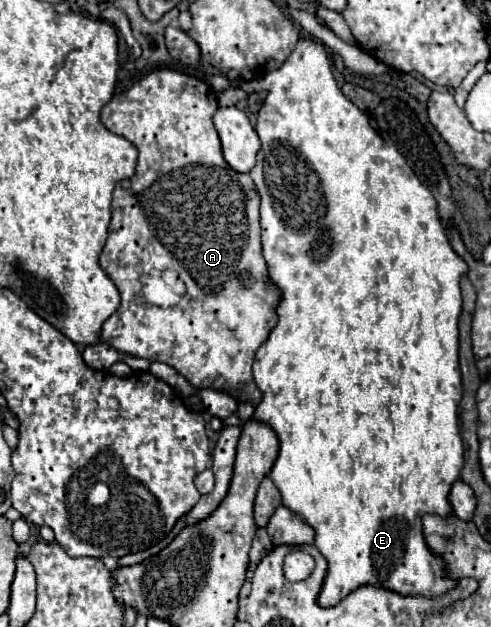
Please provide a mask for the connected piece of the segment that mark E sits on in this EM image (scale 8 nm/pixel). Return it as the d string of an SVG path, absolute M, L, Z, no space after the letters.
M300 39L294 53L286 59L286 63L276 69L276 71L270 71L266 77L259 79L253 79L251 81L244 82L242 86L243 90L266 90L268 91L268 97L258 113L258 123L256 123L256 133L262 141L262 149L258 153L258 163L256 167L250 171L254 183L256 183L256 189L262 197L262 205L260 205L260 223L262 223L262 247L264 247L264 259L266 259L266 265L268 265L268 275L270 279L278 285L278 289L282 291L282 301L278 305L278 323L276 327L272 329L272 333L268 335L268 339L260 345L260 349L256 351L256 359L254 359L254 367L268 367L268 389L264 391L266 395L262 395L262 401L260 405L256 407L252 419L254 421L260 421L260 423L266 423L268 427L274 429L278 441L280 441L280 455L270 471L270 479L276 483L276 487L280 489L282 493L282 503L294 511L296 515L300 515L312 529L314 529L314 547L326 557L328 561L328 571L326 571L326 577L324 577L324 583L322 583L322 589L318 593L318 605L320 607L334 607L338 605L348 593L356 591L358 587L362 585L372 585L372 587L382 587L386 591L394 591L398 595L422 595L422 597L440 597L448 591L452 591L458 581L452 579L448 575L448 567L446 567L446 561L442 559L442 555L434 553L426 541L424 541L424 531L422 531L422 515L426 513L432 513L432 515L440 515L440 517L448 517L452 513L452 505L450 505L450 487L452 483L460 477L460 469L464 465L464 445L462 445L462 437L460 437L460 425L458 425L458 403L462 399L462 377L460 372L460 365L458 365L458 317L460 317L462 311L462 294L460 288L460 277L468 271L464 259L450 247L450 241L448 241L448 235L440 223L440 215L438 215L438 205L436 205L436 199L432 197L432 193L418 181L418 177L414 175L414 171L408 167L408 163L404 161L404 157L398 153L398 149L394 147L394 142L390 135L384 131L384 137L382 131L377 128L370 117L366 113L362 113L350 99L346 99L340 91L340 87L336 85L334 81L334 75L332 75L332 69L330 69L330 61L328 61L328 53L324 49L324 45L320 41L314 41L314 39Z

